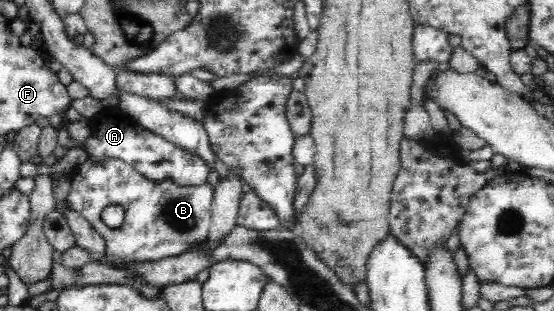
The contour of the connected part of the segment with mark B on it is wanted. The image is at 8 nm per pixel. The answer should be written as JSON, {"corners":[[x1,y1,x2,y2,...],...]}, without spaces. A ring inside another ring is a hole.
{"corners":[[117,158,103,159,93,163,88,159,76,171,69,175,71,189,66,200,75,212,84,216,106,242,106,257,114,266,125,267,132,263,153,263,169,256,179,256,197,240,207,238,211,226,211,205,213,191,207,183,200,185,176,185,171,180,157,183,145,179,137,173,133,165],[117,204,124,208,124,221,121,226,110,228,101,219,101,212,106,206]]}

